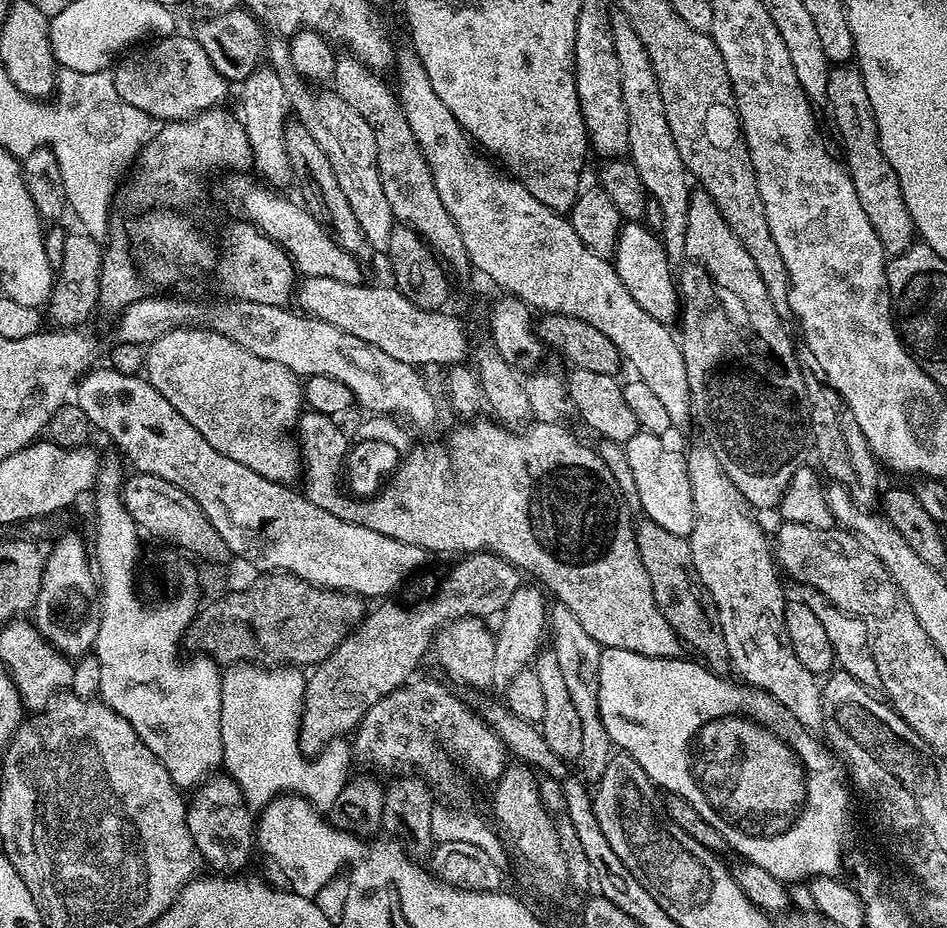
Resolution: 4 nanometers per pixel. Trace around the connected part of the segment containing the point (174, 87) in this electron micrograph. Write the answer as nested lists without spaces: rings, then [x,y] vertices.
[[[173,34],[157,39],[154,44],[153,48],[140,46],[121,55],[112,72],[118,94],[130,106],[138,106],[153,121],[167,122],[186,120],[225,103],[229,81],[214,68],[206,51],[191,35]]]

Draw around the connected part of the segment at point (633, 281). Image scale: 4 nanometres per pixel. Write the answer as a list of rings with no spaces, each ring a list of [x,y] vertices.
[[[628,222],[621,227],[620,235],[616,238],[614,267],[618,278],[622,278],[622,286],[630,290],[630,298],[634,298],[634,302],[638,302],[638,306],[642,306],[650,318],[672,322],[682,308],[678,299],[678,280],[673,265],[669,263],[663,239],[655,231],[647,232],[644,226],[640,222]]]

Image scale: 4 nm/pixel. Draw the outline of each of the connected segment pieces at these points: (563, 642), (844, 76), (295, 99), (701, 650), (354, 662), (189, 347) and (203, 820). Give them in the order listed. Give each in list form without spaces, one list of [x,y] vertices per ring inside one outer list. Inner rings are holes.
[[[556,602],[548,612],[548,626],[552,630],[552,651],[555,661],[561,667],[562,678],[565,679],[566,690],[570,693],[570,700],[577,707],[578,718],[582,725],[582,747],[576,761],[577,771],[584,778],[598,778],[605,772],[611,759],[614,745],[602,724],[601,712],[598,710],[598,674],[601,670],[601,654],[603,649],[594,642],[594,638],[586,633],[578,618],[571,614],[569,608]]]
[[[855,63],[829,67],[826,94],[826,108],[832,111],[836,132],[844,143],[843,159],[851,171],[862,210],[866,210],[866,216],[870,218],[870,224],[874,226],[885,253],[889,257],[902,254],[917,239],[916,227],[902,198],[898,174],[894,174],[894,166],[890,166],[890,162],[886,162],[886,154],[882,154],[878,122],[870,106],[870,94],[866,94],[866,82],[862,82],[862,74]]]
[[[269,39],[267,59],[285,87],[291,111],[306,126],[306,130],[310,130],[318,146],[322,146],[326,158],[330,158],[330,166],[334,166],[338,186],[342,186],[342,194],[346,194],[346,202],[350,202],[350,210],[354,210],[354,218],[358,218],[362,234],[366,234],[373,249],[387,249],[388,239],[394,227],[394,217],[390,210],[390,202],[382,191],[382,178],[378,174],[378,150],[374,146],[374,130],[366,126],[366,118],[362,118],[358,110],[353,110],[352,107],[346,106],[346,102],[342,102],[336,91],[315,92],[312,89],[315,87],[309,86],[304,77],[296,73],[292,59],[288,56],[287,39]]]
[[[644,518],[641,521],[641,524],[639,521],[635,525],[636,545],[642,566],[646,566],[646,574],[650,574],[650,586],[658,610],[662,610],[666,622],[670,622],[681,641],[687,647],[689,644],[707,667],[714,672],[727,673],[730,661],[726,638],[722,634],[722,622],[718,618],[710,590],[702,582],[702,578],[698,578],[698,570],[694,570],[694,558],[690,554],[687,539],[678,534],[670,534],[670,530],[658,526],[658,522],[653,520]]]
[[[487,550],[483,552],[474,552],[463,557],[464,560],[461,564],[456,564],[448,572],[448,577],[440,584],[440,589],[437,590],[436,596],[432,596],[429,600],[424,600],[421,604],[416,604],[413,608],[403,608],[400,604],[384,604],[388,602],[380,602],[376,609],[369,611],[367,615],[363,617],[362,620],[351,632],[345,637],[340,645],[333,650],[330,655],[325,658],[320,664],[316,665],[307,673],[306,682],[305,682],[305,694],[304,694],[304,709],[301,712],[301,728],[300,728],[300,744],[301,750],[304,752],[306,757],[317,757],[320,754],[320,751],[323,750],[332,740],[338,740],[344,737],[347,737],[349,733],[353,731],[359,725],[360,720],[365,714],[370,710],[370,706],[374,706],[374,702],[378,702],[386,694],[390,694],[394,690],[401,688],[403,684],[407,684],[409,680],[413,679],[416,667],[420,664],[420,659],[424,656],[424,651],[429,651],[430,645],[433,643],[434,637],[437,632],[445,624],[451,623],[453,620],[462,619],[464,616],[477,616],[483,618],[491,618],[490,616],[500,614],[504,611],[507,603],[510,602],[511,595],[514,594],[522,585],[522,579],[520,579],[521,573],[518,571],[516,565],[511,564],[506,558],[499,556],[496,552],[489,552]]]
[[[175,328],[147,345],[143,375],[162,398],[166,398],[166,402],[170,402],[170,406],[174,406],[174,410],[178,410],[178,414],[182,414],[182,418],[186,418],[214,450],[218,450],[218,454],[226,454],[226,458],[250,466],[254,474],[262,474],[262,478],[270,478],[279,484],[291,485],[292,479],[301,475],[300,445],[292,431],[302,411],[302,380],[286,370],[286,366],[278,366],[278,362],[242,350],[238,342],[230,342],[230,338],[211,328]]]
[[[213,774],[191,793],[187,805],[186,826],[190,826],[190,838],[194,838],[201,861],[216,874],[243,873],[252,852],[254,856],[254,812],[244,800],[240,785],[227,774]]]

